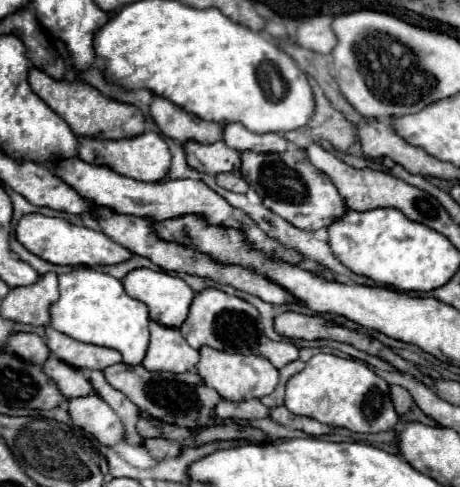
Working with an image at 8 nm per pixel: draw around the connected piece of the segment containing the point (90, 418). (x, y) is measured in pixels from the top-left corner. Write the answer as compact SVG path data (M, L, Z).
M97 394L69 400L69 416L75 426L93 434L101 444L113 446L125 438L125 426L113 408Z

